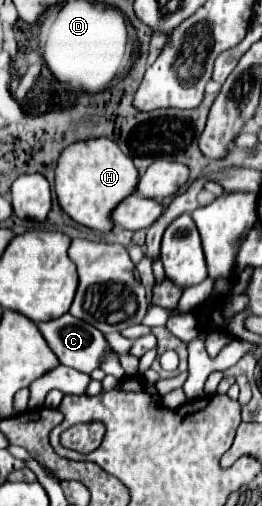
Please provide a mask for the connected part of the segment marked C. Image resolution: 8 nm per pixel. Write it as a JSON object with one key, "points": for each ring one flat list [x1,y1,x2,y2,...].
{"points":[[65,313,57,319,51,319,51,321,43,321,43,323,37,323,39,331,43,333,45,341,49,343,49,349,55,353,55,357,59,359,61,365,67,365,67,367,73,367,81,373,91,373,93,369,99,367,101,363,101,357,103,353,109,349,109,343,105,341,103,333,93,329,93,325]]}

